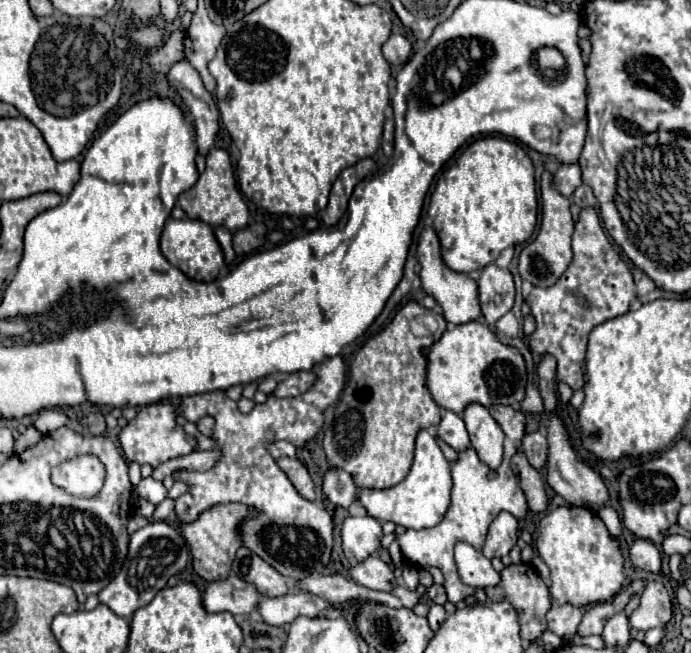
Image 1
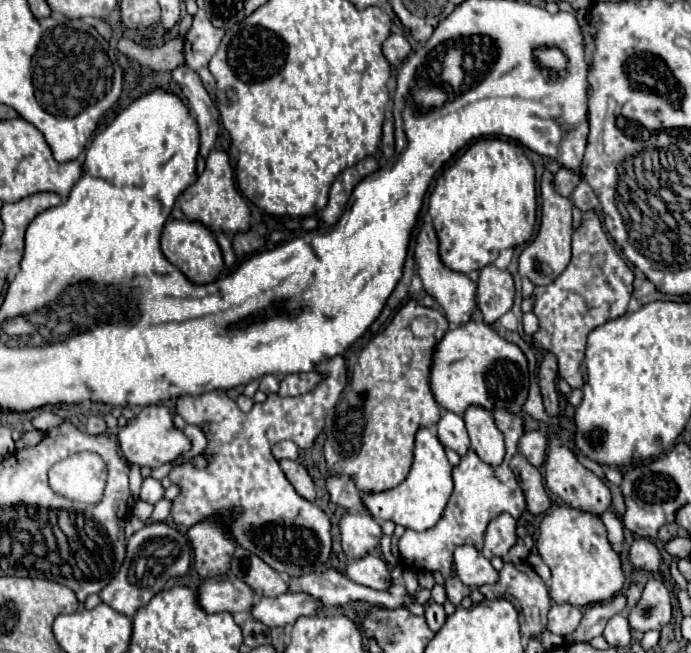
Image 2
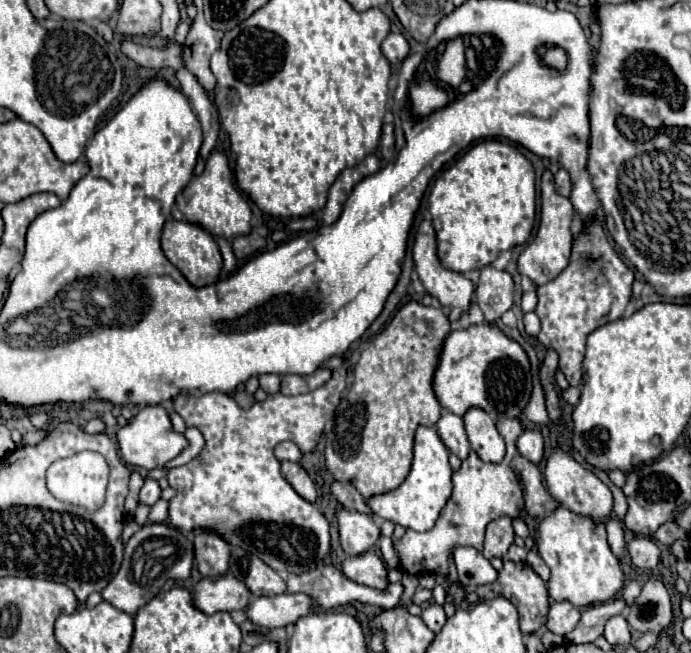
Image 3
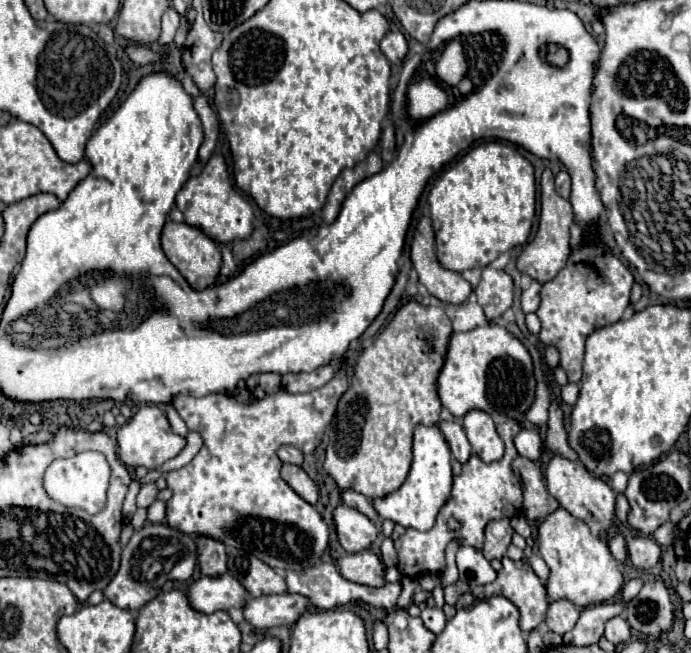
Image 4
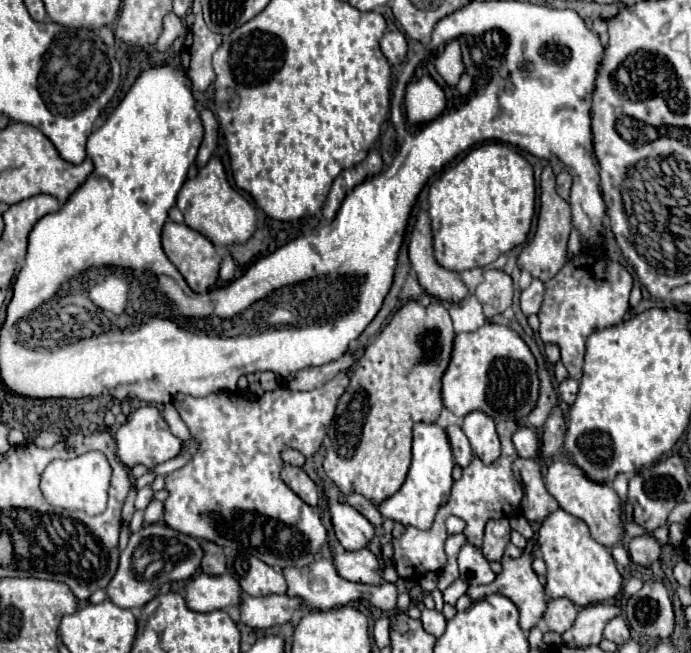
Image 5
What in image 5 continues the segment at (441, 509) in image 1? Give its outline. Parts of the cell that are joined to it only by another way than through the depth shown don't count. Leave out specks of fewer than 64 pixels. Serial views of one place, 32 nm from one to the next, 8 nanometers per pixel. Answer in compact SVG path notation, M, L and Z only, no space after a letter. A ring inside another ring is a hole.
M414 424L414 442L412 442L412 464L402 488L390 496L386 502L380 504L380 514L384 518L392 518L394 522L402 522L404 526L416 528L430 528L440 508L440 502L450 494L452 488L452 448L446 430L438 424Z

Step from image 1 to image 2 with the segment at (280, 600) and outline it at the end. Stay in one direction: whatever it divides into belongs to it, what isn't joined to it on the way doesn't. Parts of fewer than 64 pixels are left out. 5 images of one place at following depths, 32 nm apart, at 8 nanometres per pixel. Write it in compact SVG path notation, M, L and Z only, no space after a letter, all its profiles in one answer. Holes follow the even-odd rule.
M280 594L276 598L258 598L252 606L252 618L264 626L288 626L294 624L300 616L312 616L322 608L318 600L312 600L308 594Z

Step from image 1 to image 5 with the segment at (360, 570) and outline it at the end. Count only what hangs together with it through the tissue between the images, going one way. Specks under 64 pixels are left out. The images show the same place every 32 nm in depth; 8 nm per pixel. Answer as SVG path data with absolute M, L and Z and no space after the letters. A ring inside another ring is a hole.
M360 548L354 552L346 550L340 554L334 554L334 566L338 574L350 582L362 582L362 584L380 584L382 582L378 560L368 548Z

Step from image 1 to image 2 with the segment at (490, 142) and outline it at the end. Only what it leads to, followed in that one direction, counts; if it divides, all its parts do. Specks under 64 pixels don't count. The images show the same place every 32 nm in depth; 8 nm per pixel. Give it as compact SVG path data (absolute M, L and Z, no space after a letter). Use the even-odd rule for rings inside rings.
M484 137L476 140L448 170L442 172L444 180L436 180L430 194L430 216L438 234L440 260L456 272L468 274L472 270L482 270L492 264L500 250L514 248L530 240L536 222L536 184L534 166L524 156L522 148L514 142L498 137Z

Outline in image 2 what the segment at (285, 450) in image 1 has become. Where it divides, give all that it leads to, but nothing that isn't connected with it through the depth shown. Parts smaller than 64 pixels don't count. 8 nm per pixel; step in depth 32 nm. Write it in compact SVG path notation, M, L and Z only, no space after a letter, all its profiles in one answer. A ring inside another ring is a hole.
M278 442L274 448L272 448L272 454L282 460L282 458L288 458L288 460L298 460L298 446L294 442Z

